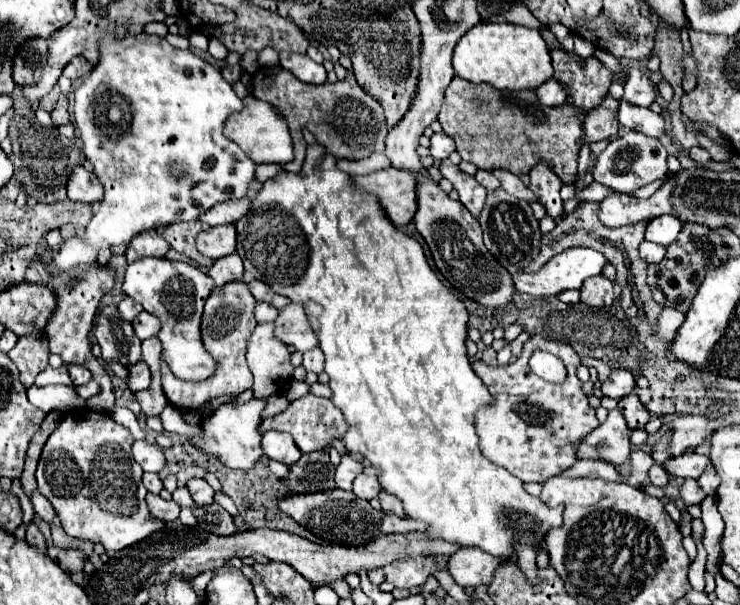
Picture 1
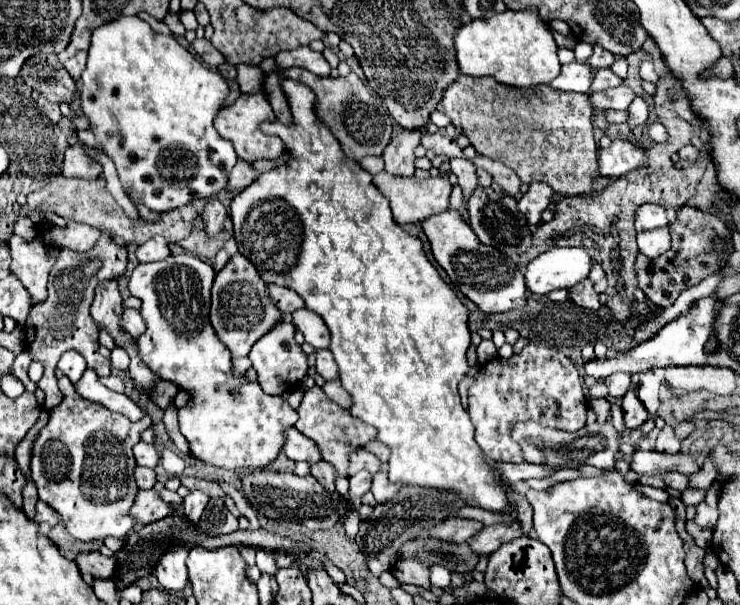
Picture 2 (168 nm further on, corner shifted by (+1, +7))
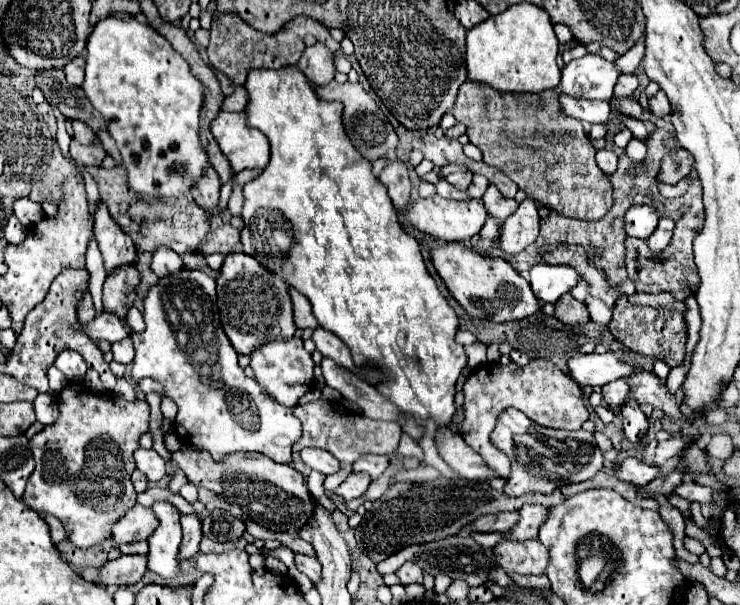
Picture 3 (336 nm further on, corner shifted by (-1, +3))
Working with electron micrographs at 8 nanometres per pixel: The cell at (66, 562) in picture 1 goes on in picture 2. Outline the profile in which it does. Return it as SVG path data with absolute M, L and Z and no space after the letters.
M89 552L89 554L77 556L77 566L81 574L91 574L93 578L101 578L101 580L113 580L117 560L107 558L101 552Z

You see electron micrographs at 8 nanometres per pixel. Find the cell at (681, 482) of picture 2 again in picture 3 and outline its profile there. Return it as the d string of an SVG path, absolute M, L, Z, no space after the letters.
M681 482L681 484L675 488L675 492L677 492L679 496L687 498L689 502L697 500L697 502L705 504L705 502L711 502L711 500L713 500L713 498L711 498L711 490L709 490L709 488L699 486L699 484L693 484L693 482Z

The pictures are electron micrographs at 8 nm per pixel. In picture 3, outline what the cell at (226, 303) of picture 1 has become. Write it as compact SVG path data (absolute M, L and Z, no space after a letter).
M233 252L225 258L217 278L217 300L221 326L239 354L251 354L267 342L289 340L295 334L287 284L281 284L279 276L273 276L243 252Z

